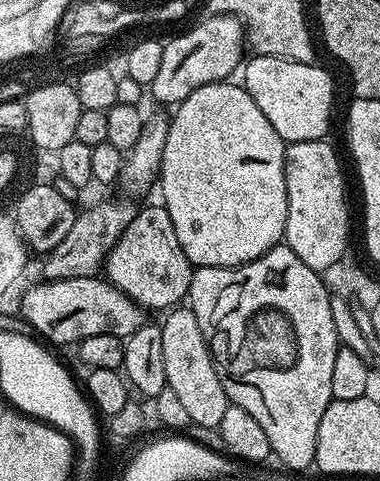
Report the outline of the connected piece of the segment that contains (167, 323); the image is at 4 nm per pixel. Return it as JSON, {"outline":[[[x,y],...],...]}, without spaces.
{"outline":[[[187,305],[172,308],[165,317],[166,319],[160,320],[159,323],[163,333],[163,361],[167,368],[165,385],[171,389],[171,393],[178,395],[179,402],[185,407],[187,417],[194,428],[220,428],[223,413],[227,413],[231,404],[219,381],[219,373],[215,373],[209,346],[203,337],[203,329],[199,329],[199,321],[195,321],[195,313]]]}

